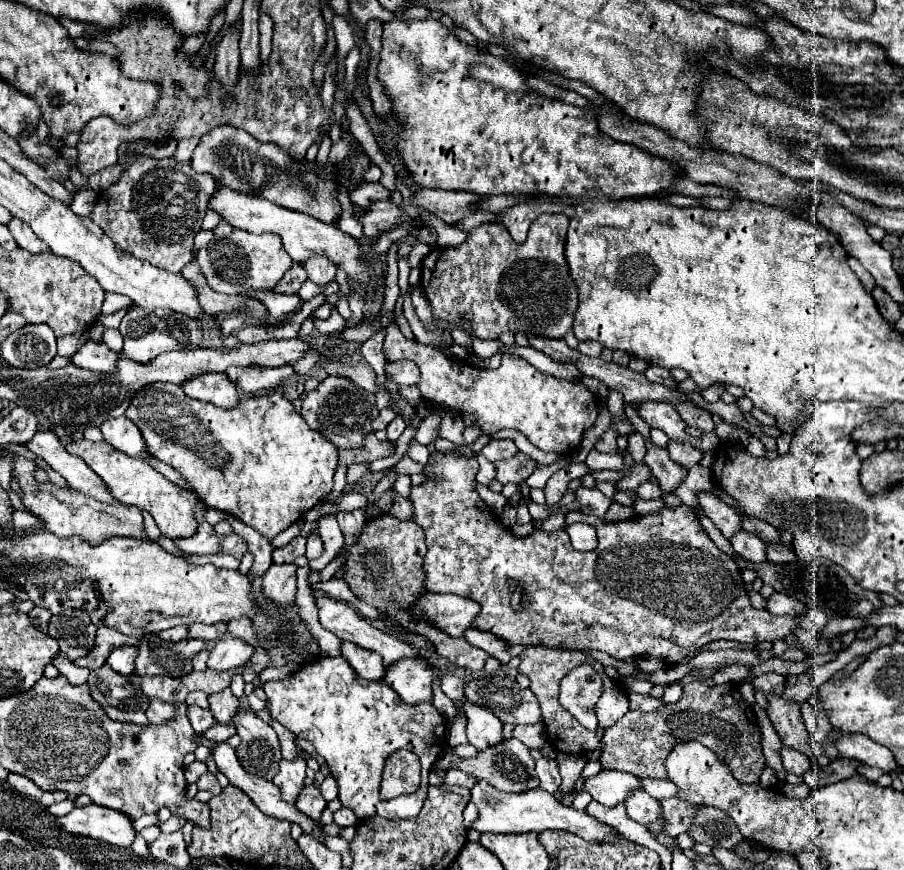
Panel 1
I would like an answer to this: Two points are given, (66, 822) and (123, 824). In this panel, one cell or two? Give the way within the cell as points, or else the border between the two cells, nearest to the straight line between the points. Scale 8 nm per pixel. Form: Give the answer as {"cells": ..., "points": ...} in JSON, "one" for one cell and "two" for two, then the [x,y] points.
{"cells":"one","points":[[88,827]]}

